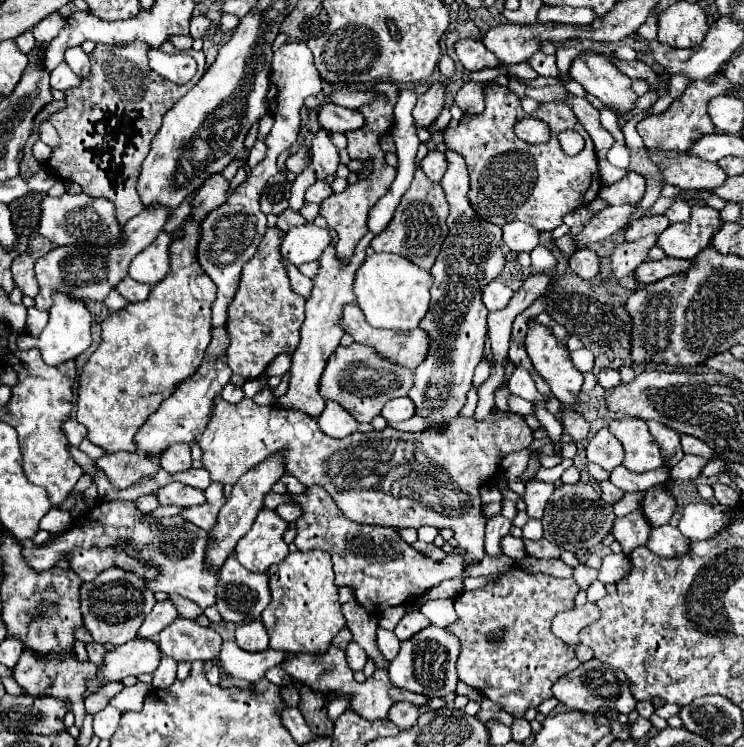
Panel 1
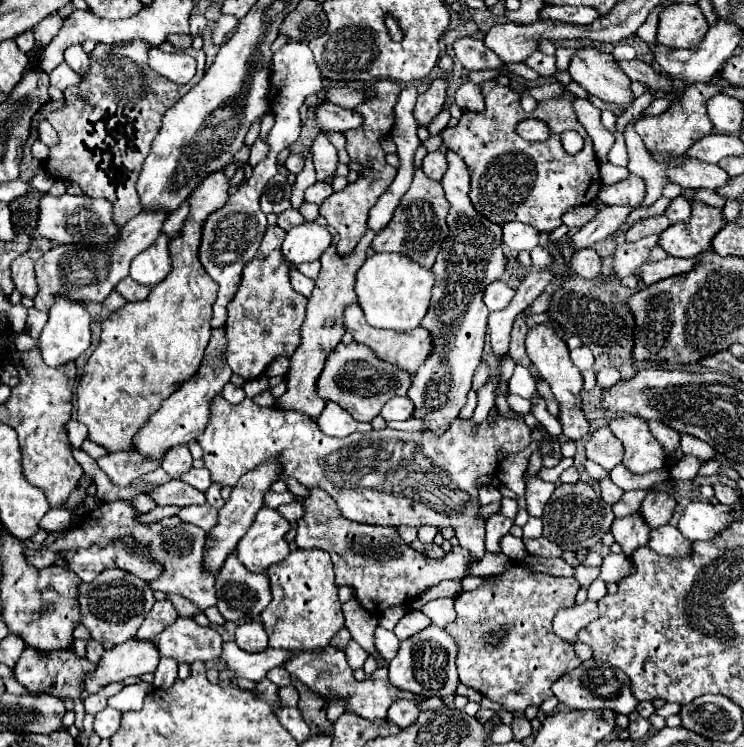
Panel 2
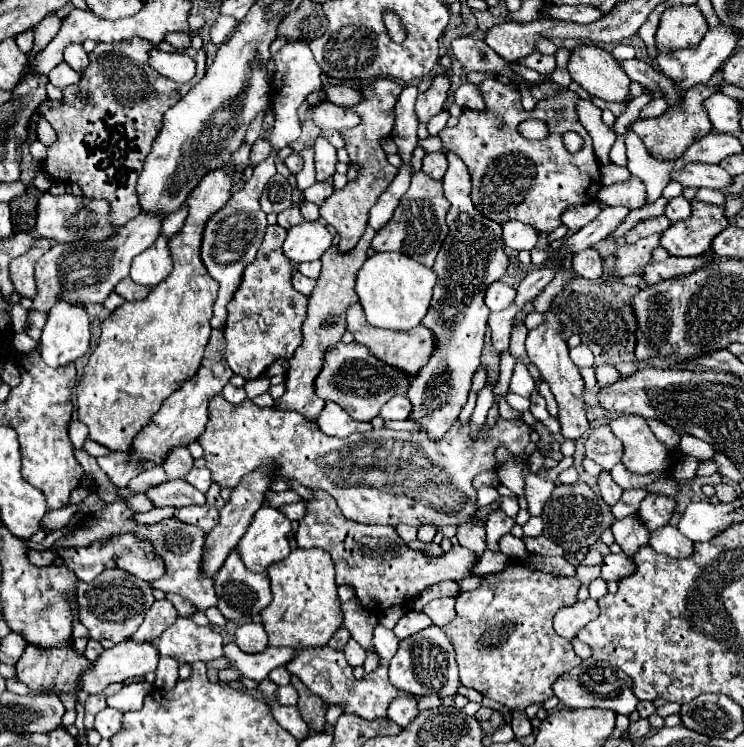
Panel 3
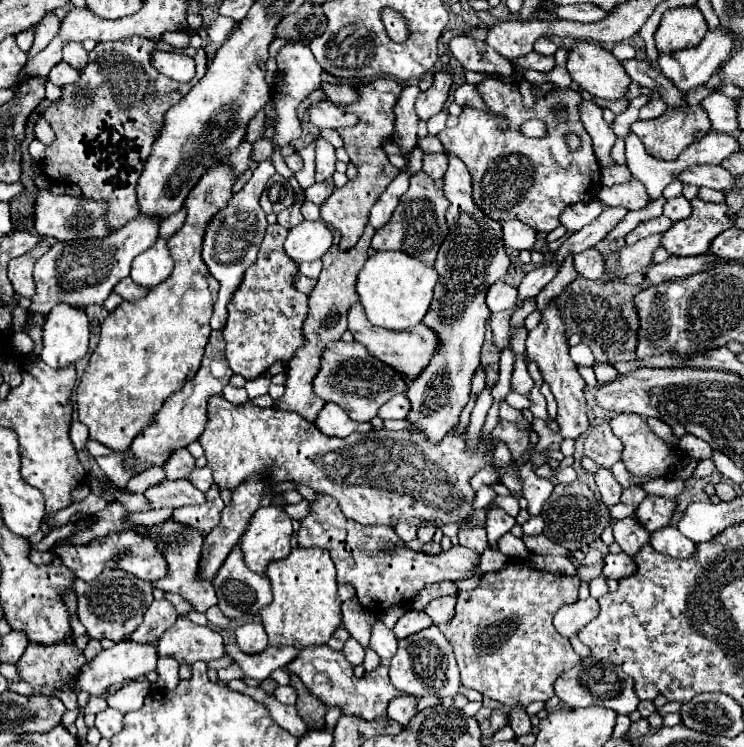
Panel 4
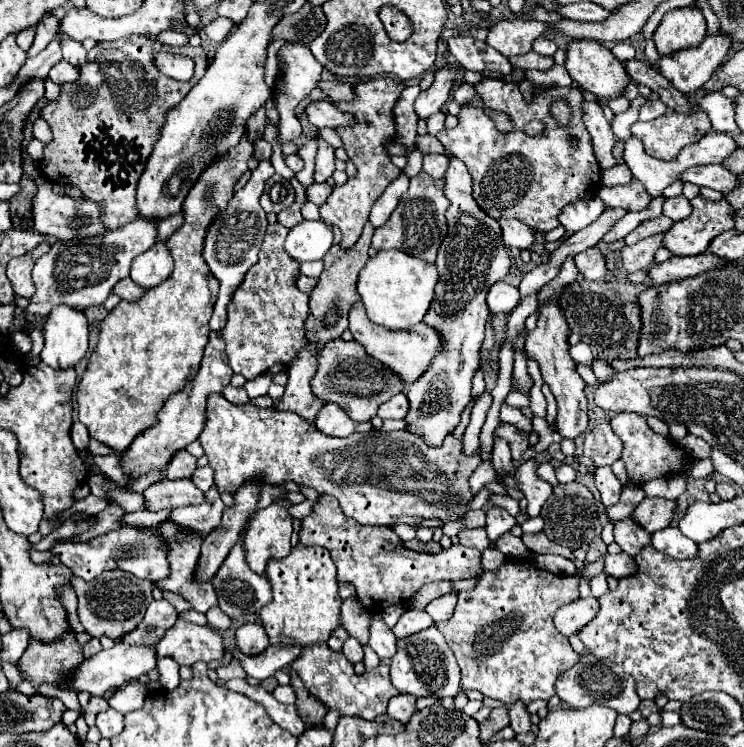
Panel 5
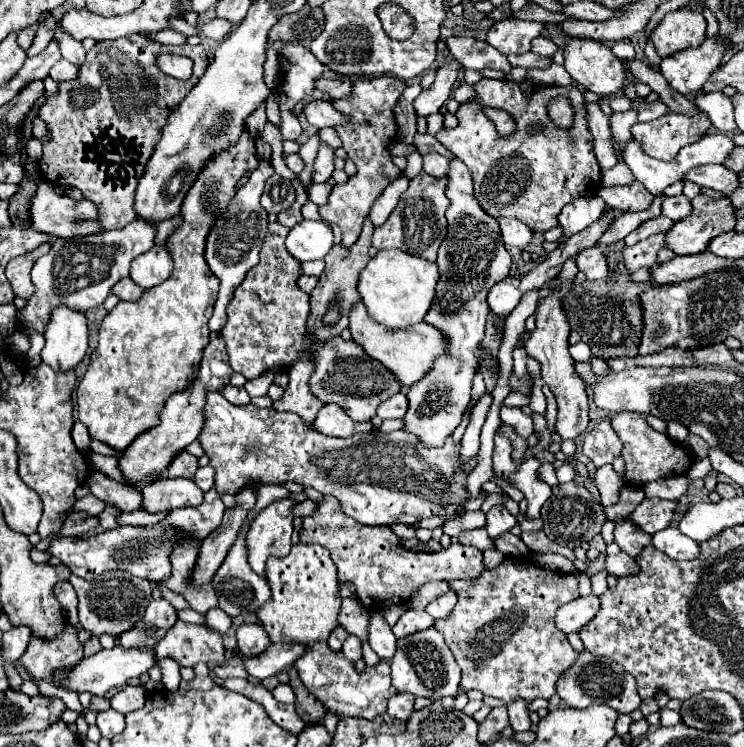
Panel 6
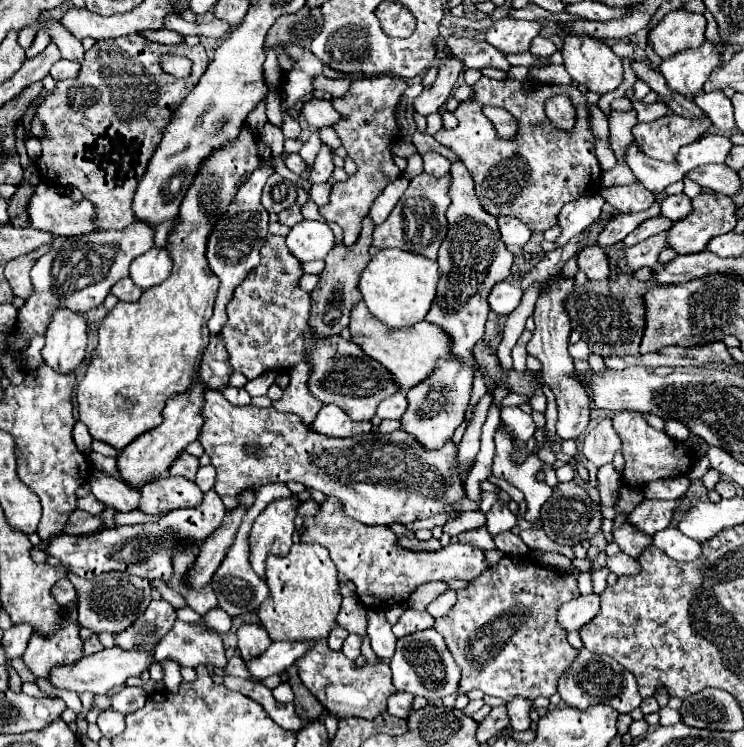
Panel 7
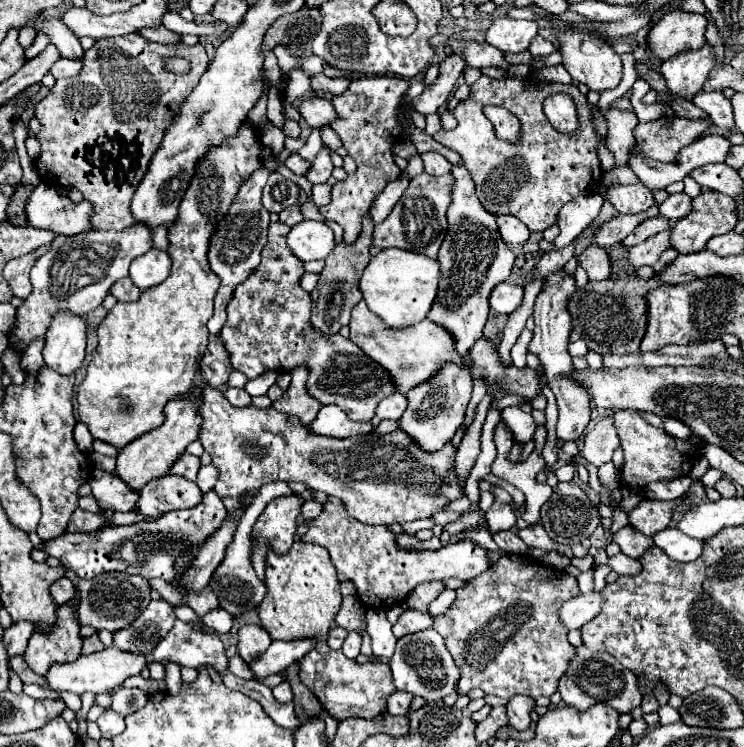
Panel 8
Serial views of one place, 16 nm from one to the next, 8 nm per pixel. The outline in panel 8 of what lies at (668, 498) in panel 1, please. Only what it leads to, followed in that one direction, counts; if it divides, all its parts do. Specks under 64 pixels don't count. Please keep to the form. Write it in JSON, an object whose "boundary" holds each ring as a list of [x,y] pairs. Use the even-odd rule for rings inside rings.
{"boundary":[[[642,500],[634,510],[628,512],[630,526],[644,536],[654,536],[670,524],[672,508],[676,502],[660,502],[660,500]]]}

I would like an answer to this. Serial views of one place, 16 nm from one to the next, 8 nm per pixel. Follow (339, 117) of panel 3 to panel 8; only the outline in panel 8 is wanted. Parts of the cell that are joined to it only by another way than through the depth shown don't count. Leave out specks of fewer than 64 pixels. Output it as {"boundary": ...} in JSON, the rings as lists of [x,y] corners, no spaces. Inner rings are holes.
{"boundary":[[[318,96],[302,98],[300,104],[298,104],[298,112],[306,120],[306,124],[312,126],[312,128],[316,128],[316,126],[328,126],[330,120],[336,118],[336,112],[334,112],[330,100],[318,98]]]}

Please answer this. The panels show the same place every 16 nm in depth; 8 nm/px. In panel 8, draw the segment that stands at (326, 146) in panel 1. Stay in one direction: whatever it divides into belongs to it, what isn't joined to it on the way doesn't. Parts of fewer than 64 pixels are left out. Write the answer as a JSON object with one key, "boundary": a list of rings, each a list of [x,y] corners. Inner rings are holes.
{"boundary":[[[322,148],[320,152],[318,152],[318,156],[316,156],[316,160],[312,162],[312,166],[310,166],[310,172],[308,172],[308,182],[310,184],[324,184],[324,182],[328,182],[328,178],[330,178],[330,174],[332,174],[332,160],[330,160],[330,150],[326,150],[326,148]]]}

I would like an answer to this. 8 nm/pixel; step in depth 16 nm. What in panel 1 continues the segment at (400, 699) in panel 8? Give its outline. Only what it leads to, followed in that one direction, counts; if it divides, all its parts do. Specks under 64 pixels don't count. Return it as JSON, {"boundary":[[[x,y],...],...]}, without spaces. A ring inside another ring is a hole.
{"boundary":[[[400,700],[400,704],[392,704],[388,712],[388,720],[392,720],[400,730],[406,730],[416,724],[420,710],[416,710],[414,704],[408,704],[406,700]]]}

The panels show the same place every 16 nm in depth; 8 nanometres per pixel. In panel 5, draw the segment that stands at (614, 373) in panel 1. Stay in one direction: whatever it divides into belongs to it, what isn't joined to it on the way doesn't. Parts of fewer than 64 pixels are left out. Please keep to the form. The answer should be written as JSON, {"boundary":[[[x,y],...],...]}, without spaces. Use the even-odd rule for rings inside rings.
{"boundary":[[[598,358],[592,360],[592,370],[594,370],[594,374],[596,374],[600,380],[608,378],[610,374],[614,374],[614,370],[612,370],[606,362],[602,362],[602,360],[598,360]]]}

